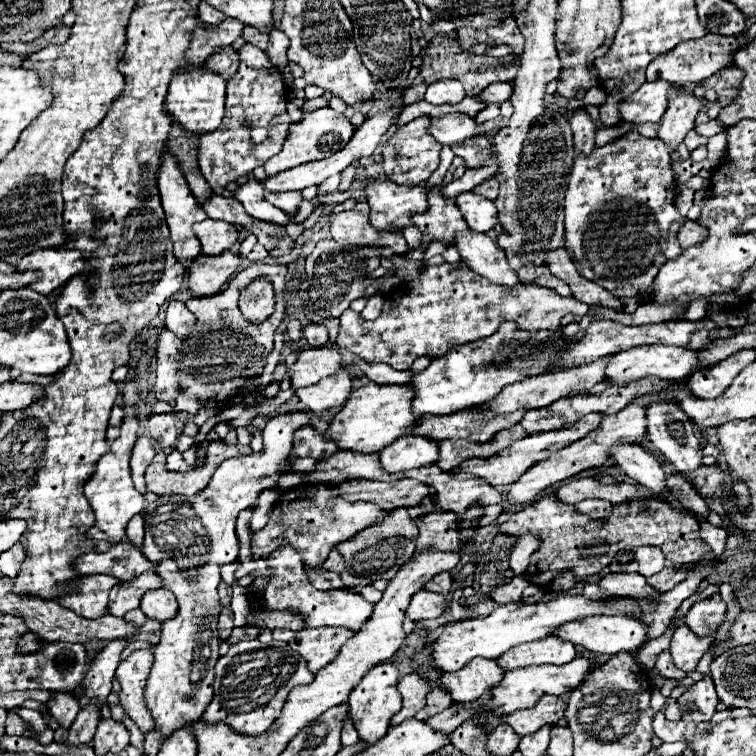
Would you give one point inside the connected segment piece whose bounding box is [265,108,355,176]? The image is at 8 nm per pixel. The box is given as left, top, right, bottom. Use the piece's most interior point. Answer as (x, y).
(318, 134)

